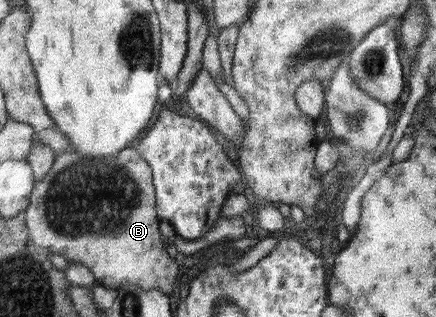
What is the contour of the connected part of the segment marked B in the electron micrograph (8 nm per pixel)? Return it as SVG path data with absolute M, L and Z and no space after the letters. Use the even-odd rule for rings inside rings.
M137 147L123 148L124 152L119 152L118 155L110 155L105 157L90 157L80 154L78 151L71 153L64 153L57 155L52 170L48 172L46 177L42 178L42 181L38 181L35 184L34 192L30 200L30 207L26 209L24 214L27 216L27 228L29 235L34 244L43 246L48 249L52 254L60 254L65 257L69 262L76 262L85 264L95 276L95 279L99 284L106 286L106 288L119 289L126 284L136 284L144 289L152 290L153 288L159 288L164 294L172 294L174 290L174 284L178 280L178 274L180 274L180 264L176 262L168 250L166 250L167 244L165 238L160 232L160 218L157 215L157 191L155 188L155 181L153 178L152 166L144 159L139 153Z

